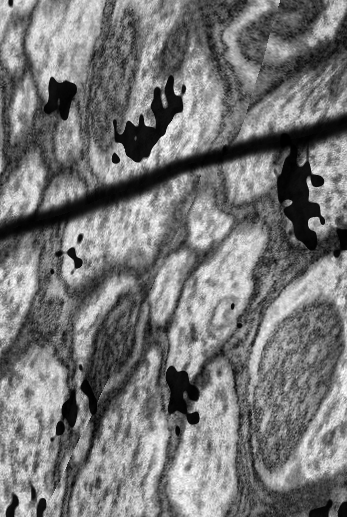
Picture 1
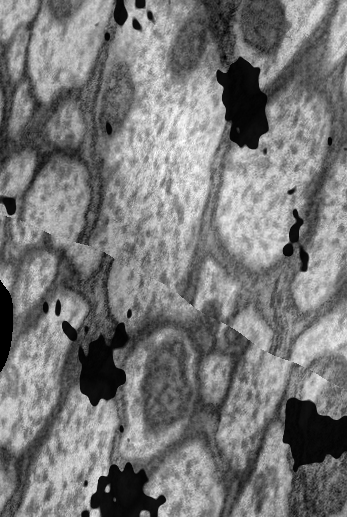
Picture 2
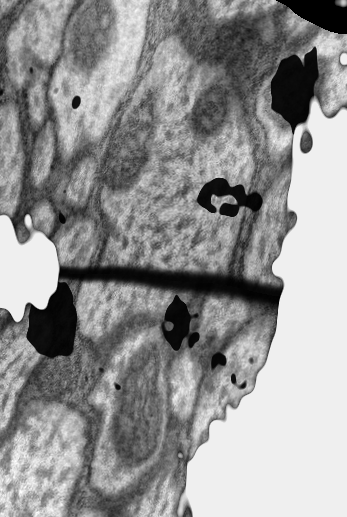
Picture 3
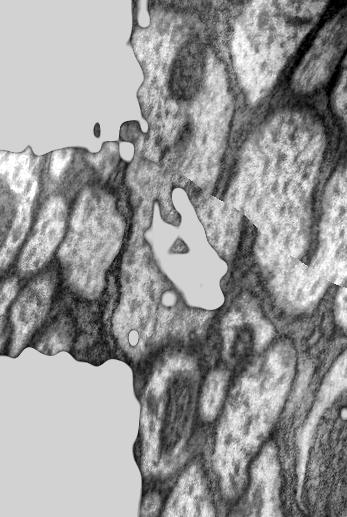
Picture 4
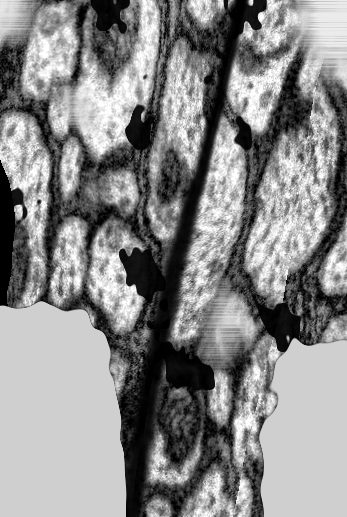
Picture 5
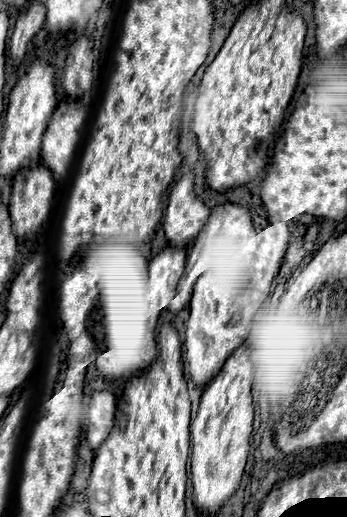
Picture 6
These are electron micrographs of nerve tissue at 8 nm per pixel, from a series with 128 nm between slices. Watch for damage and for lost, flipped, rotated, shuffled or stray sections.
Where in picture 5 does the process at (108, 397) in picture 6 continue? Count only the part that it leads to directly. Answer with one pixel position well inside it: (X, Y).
(159, 512)

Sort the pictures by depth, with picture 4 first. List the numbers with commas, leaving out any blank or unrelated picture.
4, 5, 2, 3, 1, 6

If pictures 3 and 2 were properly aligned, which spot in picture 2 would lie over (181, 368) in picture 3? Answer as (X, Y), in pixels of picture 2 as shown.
(208, 352)

